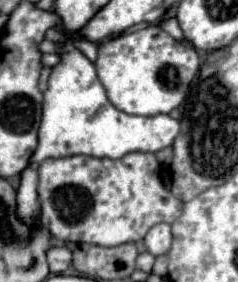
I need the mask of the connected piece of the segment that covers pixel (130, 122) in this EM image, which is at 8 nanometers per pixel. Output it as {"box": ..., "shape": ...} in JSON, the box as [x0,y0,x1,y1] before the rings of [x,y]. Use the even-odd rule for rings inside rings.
{"box":[16,44,180,228],"shape":[[[64,44],[60,54],[60,64],[52,68],[48,90],[42,100],[42,122],[38,130],[38,148],[30,156],[28,166],[20,174],[20,188],[16,194],[16,216],[24,220],[30,228],[40,224],[40,204],[38,204],[38,166],[46,158],[86,154],[94,158],[122,158],[130,152],[158,152],[166,146],[172,146],[174,138],[180,132],[180,122],[166,116],[132,116],[120,112],[112,106],[106,96],[104,86],[96,76],[94,64],[72,44]]]}

